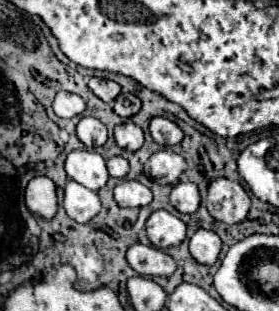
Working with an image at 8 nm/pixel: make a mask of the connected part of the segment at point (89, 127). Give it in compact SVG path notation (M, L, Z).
M81 117L77 123L77 137L85 147L101 147L107 141L107 127L95 117Z

